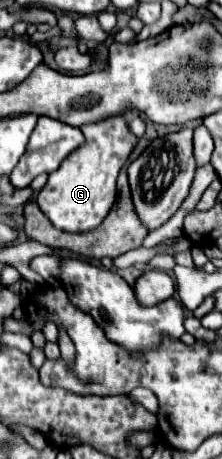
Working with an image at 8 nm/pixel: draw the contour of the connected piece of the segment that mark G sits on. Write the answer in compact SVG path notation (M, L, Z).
M112 117L92 125L84 125L80 131L86 137L82 149L76 149L60 165L60 169L48 177L48 183L36 195L36 203L50 219L50 223L66 233L86 233L96 229L96 225L104 221L108 209L112 209L116 201L118 173L138 141L138 137L128 131L128 123L124 117Z

